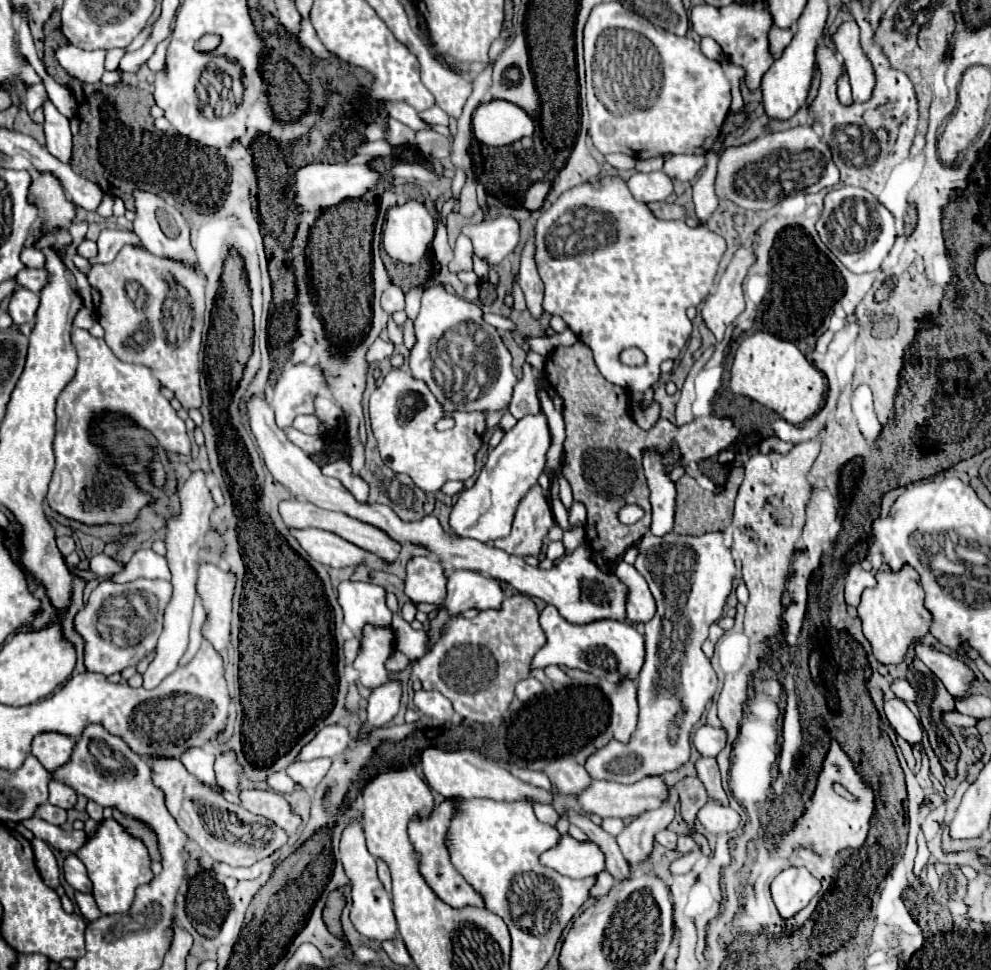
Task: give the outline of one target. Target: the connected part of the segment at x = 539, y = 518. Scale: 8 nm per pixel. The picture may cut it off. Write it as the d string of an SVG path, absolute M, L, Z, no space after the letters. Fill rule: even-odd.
M535 485L517 505L511 533L503 539L497 539L495 547L517 557L537 557L541 553L543 539L553 523L555 519L547 499L543 497L543 489Z

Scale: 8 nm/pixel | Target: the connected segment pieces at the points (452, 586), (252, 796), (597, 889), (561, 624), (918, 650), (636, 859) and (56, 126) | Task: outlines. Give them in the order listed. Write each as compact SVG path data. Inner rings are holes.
M455 569L447 577L447 597L445 597L445 607L447 611L437 613L437 617L431 619L431 645L439 639L441 627L455 617L461 611L467 609L501 609L501 603L505 599L505 589L501 587L499 579L487 577L477 571L467 571L467 569Z
M251 789L251 791L241 793L241 801L243 801L245 809L249 809L255 815L267 817L269 821L273 821L275 825L279 825L287 833L293 833L301 823L301 819L291 813L289 803L277 793Z
M601 871L601 873L599 873L599 879L597 879L597 883L595 883L595 887L591 889L591 895L593 895L593 897L605 895L605 893L613 887L613 883L615 883L615 879L613 879L609 873Z
M547 605L541 611L541 627L547 635L547 643L545 647L533 657L531 669L545 669L547 665L567 665L567 667L577 667L581 671L589 671L593 675L605 677L611 683L619 683L621 679L629 677L631 681L637 681L639 671L643 667L645 661L645 637L629 623L623 621L595 621L589 625L571 625L569 621L565 621L559 611L551 605ZM593 651L609 651L615 655L617 659L617 669L615 671L607 671L595 665L591 665L591 661L587 659L589 653Z
M915 641L915 655L933 671L933 675L937 675L941 683L945 683L945 689L955 699L967 697L967 689L971 687L975 673L967 663L963 663L963 659L937 651L935 647L921 641Z
M671 787L669 797L657 809L641 813L617 835L617 843L629 863L641 863L649 857L655 841L653 835L665 829L675 819L677 805L679 805L679 795Z
M45 99L43 105L45 115L45 137L47 137L47 149L51 155L55 155L59 161L69 163L71 161L71 129L69 119L57 111L57 107Z

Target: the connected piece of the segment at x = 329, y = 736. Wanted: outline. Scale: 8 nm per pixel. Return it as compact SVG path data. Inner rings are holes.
M341 725L321 727L317 737L309 745L305 745L299 759L309 761L309 759L317 759L317 757L339 757L347 749L349 739L351 739L349 731Z

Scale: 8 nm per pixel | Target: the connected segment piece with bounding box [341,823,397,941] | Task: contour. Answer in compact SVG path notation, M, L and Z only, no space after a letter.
M359 823L349 825L343 831L341 837L341 857L343 857L343 867L347 877L351 879L351 921L355 925L355 929L369 937L369 939L377 939L377 941L385 941L385 939L393 939L397 933L397 921L393 915L393 907L391 907L391 895L383 889L379 877L377 877L377 867L375 867L375 857L367 851L365 845L365 835Z

